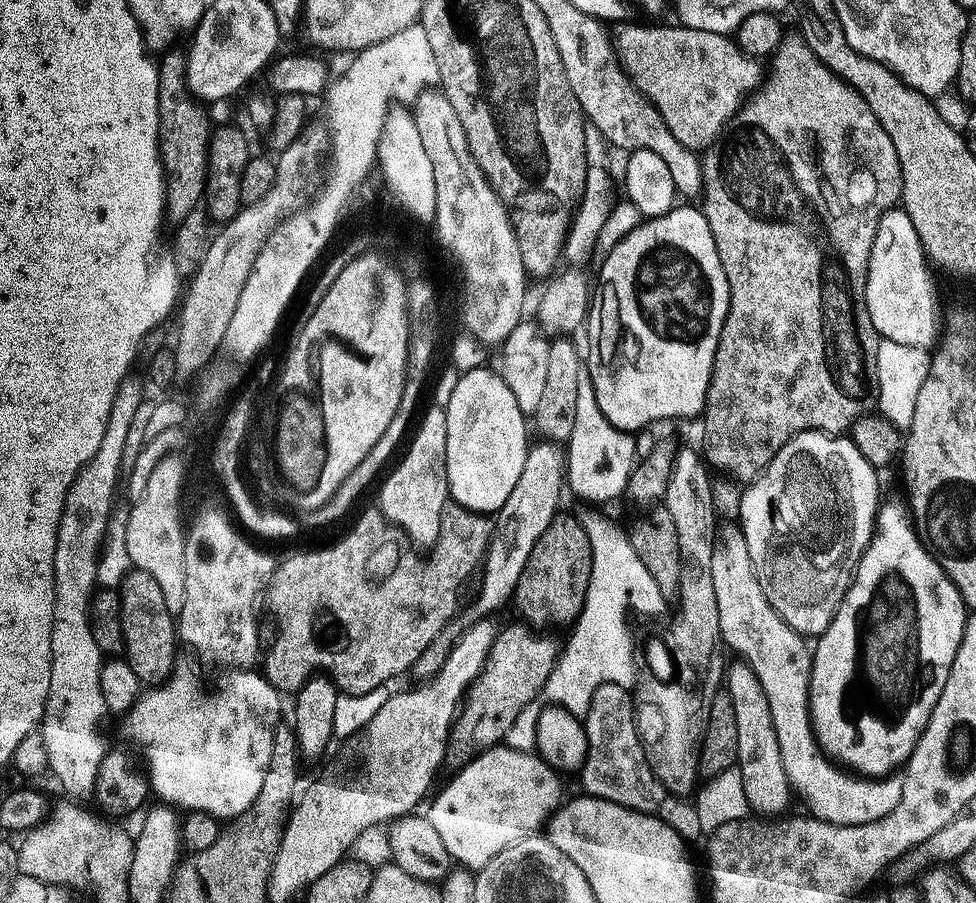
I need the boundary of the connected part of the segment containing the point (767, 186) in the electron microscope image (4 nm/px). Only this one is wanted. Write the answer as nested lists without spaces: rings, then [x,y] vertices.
[[[789,35],[775,56],[771,57],[770,65],[772,64],[772,72],[767,73],[766,79],[763,81],[762,87],[745,103],[740,109],[740,114],[735,116],[729,123],[725,133],[716,141],[715,146],[703,153],[702,163],[704,165],[704,195],[702,197],[702,211],[704,217],[710,222],[710,234],[714,234],[714,246],[718,246],[718,258],[722,258],[722,266],[726,270],[726,278],[730,282],[730,310],[728,317],[724,323],[722,330],[722,338],[718,346],[718,354],[714,362],[714,370],[712,371],[712,381],[708,387],[708,397],[706,398],[706,406],[704,407],[704,415],[702,423],[704,423],[704,448],[702,447],[702,455],[709,467],[720,472],[725,472],[732,480],[737,480],[740,486],[751,486],[764,475],[765,470],[772,465],[774,458],[783,450],[786,445],[791,442],[795,436],[801,436],[803,432],[826,432],[830,436],[838,436],[841,434],[851,433],[852,428],[858,423],[863,416],[875,413],[880,403],[880,383],[878,382],[878,350],[882,337],[878,334],[878,330],[874,326],[874,322],[870,318],[870,310],[866,302],[866,286],[868,285],[868,271],[870,270],[870,258],[872,252],[876,248],[876,235],[880,229],[880,219],[886,213],[893,211],[904,199],[904,179],[902,178],[902,162],[898,162],[898,150],[894,150],[894,142],[890,142],[890,134],[886,134],[886,130],[882,130],[882,124],[878,122],[878,118],[874,118],[874,114],[870,110],[870,106],[866,106],[866,102],[856,91],[849,86],[845,80],[838,78],[823,64],[814,54],[814,50],[810,50],[810,46],[799,35]]]

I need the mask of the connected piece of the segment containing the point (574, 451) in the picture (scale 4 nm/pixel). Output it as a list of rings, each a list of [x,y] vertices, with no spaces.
[[[586,366],[581,367],[578,376],[578,399],[575,411],[574,430],[568,443],[568,453],[566,456],[566,482],[570,492],[574,492],[580,499],[590,503],[590,506],[600,506],[596,504],[606,504],[621,498],[627,493],[629,478],[632,476],[637,463],[636,439],[631,433],[618,430],[602,414],[601,407],[598,406],[597,394],[594,393],[593,378]]]

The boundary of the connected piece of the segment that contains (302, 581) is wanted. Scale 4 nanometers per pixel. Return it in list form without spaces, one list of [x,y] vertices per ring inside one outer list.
[[[449,502],[444,507],[444,517],[440,523],[440,537],[430,551],[427,553],[428,560],[423,560],[410,547],[410,541],[399,528],[389,526],[383,513],[379,510],[368,512],[356,525],[352,528],[349,536],[341,538],[337,544],[332,544],[329,548],[320,548],[317,552],[300,552],[297,556],[292,556],[289,560],[281,559],[276,566],[276,573],[273,574],[271,580],[268,581],[268,590],[266,593],[266,608],[272,611],[272,616],[276,619],[276,641],[272,644],[272,649],[267,649],[266,655],[262,660],[262,672],[267,676],[268,681],[276,687],[282,694],[295,694],[299,692],[300,687],[306,681],[312,679],[313,676],[324,673],[327,674],[332,683],[343,695],[355,698],[368,698],[384,685],[391,685],[392,680],[399,678],[403,672],[411,673],[415,669],[417,661],[420,660],[421,654],[427,650],[433,641],[439,639],[443,634],[444,627],[452,620],[456,608],[456,591],[459,590],[464,580],[468,580],[472,575],[477,575],[478,569],[481,567],[484,555],[488,553],[488,547],[492,541],[493,521],[487,515],[479,512],[471,512],[466,510],[460,504]]]

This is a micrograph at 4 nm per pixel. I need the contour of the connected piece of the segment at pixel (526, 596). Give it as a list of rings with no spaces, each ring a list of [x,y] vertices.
[[[557,515],[556,521],[538,538],[538,546],[534,546],[534,554],[530,554],[530,562],[524,567],[522,578],[514,591],[514,604],[520,611],[519,619],[523,623],[537,630],[552,630],[548,628],[560,628],[563,624],[575,625],[579,620],[584,603],[590,590],[590,578],[592,577],[592,547],[590,538],[586,534],[583,523],[572,516]]]

